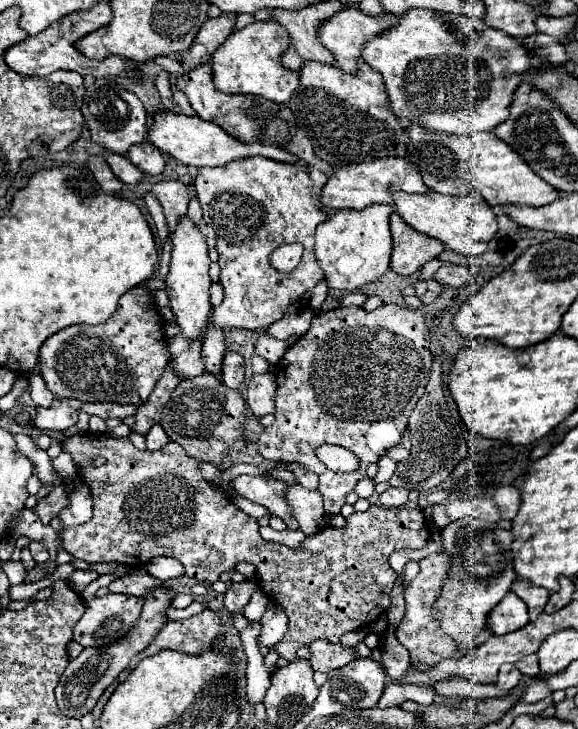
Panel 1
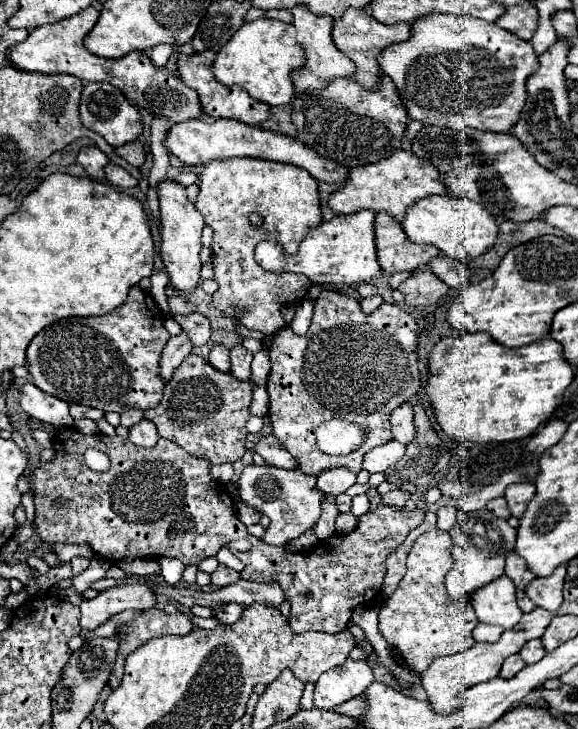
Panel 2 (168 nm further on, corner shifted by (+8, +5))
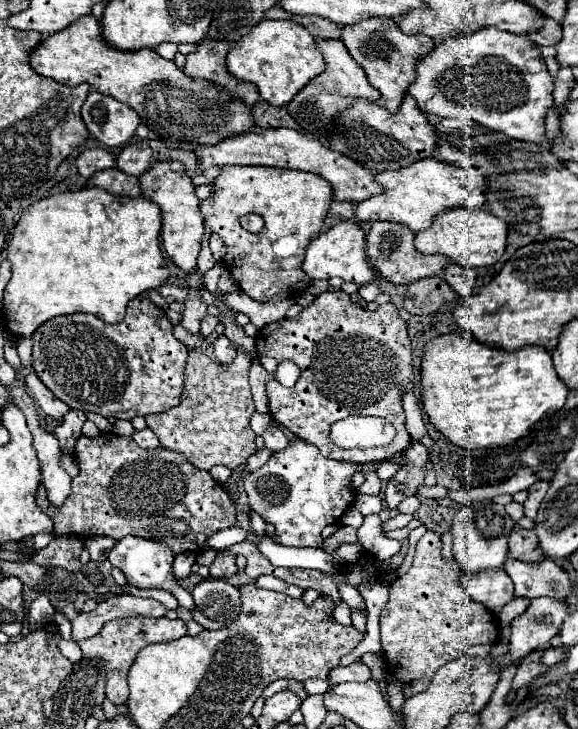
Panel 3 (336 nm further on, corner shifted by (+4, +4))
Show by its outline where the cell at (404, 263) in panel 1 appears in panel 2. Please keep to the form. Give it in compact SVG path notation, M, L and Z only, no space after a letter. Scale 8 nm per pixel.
M385 213L375 215L375 247L377 261L381 269L389 275L397 271L415 271L417 267L425 267L439 253L437 247L411 243L401 223Z

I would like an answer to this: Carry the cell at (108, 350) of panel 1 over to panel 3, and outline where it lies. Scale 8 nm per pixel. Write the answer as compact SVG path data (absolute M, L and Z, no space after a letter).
M145 294L135 296L129 302L125 320L107 324L93 314L69 314L53 318L41 324L33 340L33 368L39 380L67 406L83 412L97 412L105 418L125 418L159 414L179 404L183 388L183 364L189 354L187 346L179 342L171 332L171 320L157 308Z

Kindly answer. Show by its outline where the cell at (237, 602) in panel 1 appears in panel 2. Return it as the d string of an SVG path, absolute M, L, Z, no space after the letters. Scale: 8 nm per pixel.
M219 565L213 573L211 573L211 583L215 587L225 587L225 585L231 585L231 583L237 583L237 579L241 579L241 575L225 565Z

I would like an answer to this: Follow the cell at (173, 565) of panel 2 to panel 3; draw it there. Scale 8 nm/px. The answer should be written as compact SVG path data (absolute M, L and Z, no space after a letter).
M179 554L179 556L175 556L175 562L173 562L175 580L185 580L191 574L191 566L193 566L195 560L196 556L193 556L193 554Z

